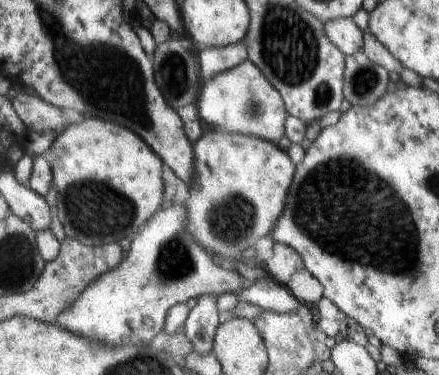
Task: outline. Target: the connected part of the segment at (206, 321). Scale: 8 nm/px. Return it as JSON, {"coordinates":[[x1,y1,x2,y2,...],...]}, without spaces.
{"coordinates":[[214,295,198,297,197,304,189,310,184,336,191,344,191,353,204,356,212,353,216,327,220,324]]}

